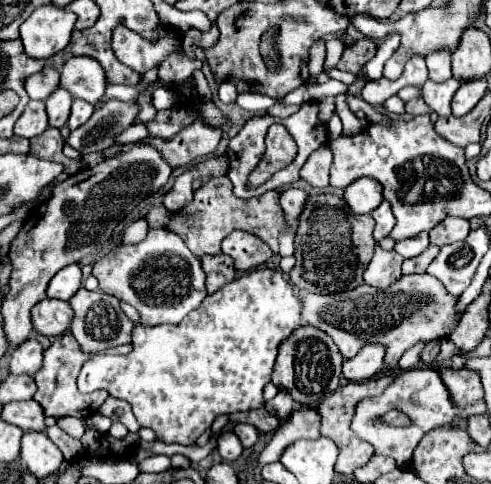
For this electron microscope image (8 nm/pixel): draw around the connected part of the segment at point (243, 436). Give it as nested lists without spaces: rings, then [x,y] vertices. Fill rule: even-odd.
[[[238,423],[238,425],[234,427],[234,433],[236,433],[236,435],[238,435],[238,439],[242,441],[242,445],[244,445],[244,447],[248,447],[248,449],[258,441],[258,431],[256,431],[256,427],[254,427],[254,425]]]

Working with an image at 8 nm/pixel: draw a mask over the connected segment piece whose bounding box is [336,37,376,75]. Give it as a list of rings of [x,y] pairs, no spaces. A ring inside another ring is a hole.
[[[360,39],[356,41],[352,47],[344,49],[344,55],[340,59],[340,63],[336,65],[340,71],[348,71],[354,75],[362,75],[362,69],[366,65],[366,61],[370,61],[376,53],[376,43],[374,39]]]

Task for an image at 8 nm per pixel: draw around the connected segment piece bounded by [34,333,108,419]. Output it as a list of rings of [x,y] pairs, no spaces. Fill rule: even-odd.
[[[64,333],[60,337],[56,337],[52,341],[52,345],[44,351],[44,365],[42,369],[34,375],[36,379],[36,385],[38,385],[38,391],[34,393],[34,401],[40,403],[40,407],[44,409],[44,415],[50,415],[50,417],[78,417],[78,419],[86,419],[90,415],[94,415],[98,411],[98,407],[104,403],[104,399],[108,397],[106,391],[94,391],[94,393],[88,393],[88,395],[82,395],[78,389],[76,389],[76,377],[78,377],[78,371],[82,367],[82,363],[88,359],[90,355],[84,353],[80,347],[78,347],[78,341],[70,335],[70,333]]]

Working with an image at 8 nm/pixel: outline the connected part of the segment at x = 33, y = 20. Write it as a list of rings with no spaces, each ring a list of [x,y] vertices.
[[[52,3],[38,7],[20,25],[20,39],[26,55],[34,59],[48,59],[62,51],[70,41],[74,23],[76,15],[66,9],[52,7]]]

